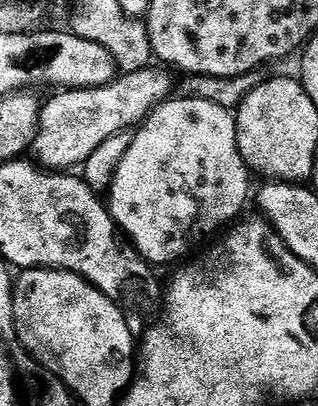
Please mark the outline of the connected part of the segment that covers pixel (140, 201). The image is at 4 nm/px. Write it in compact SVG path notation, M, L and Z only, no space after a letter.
M171 97L160 103L143 120L134 132L128 152L117 165L109 188L111 218L115 220L116 228L126 238L127 235L131 238L128 239L130 246L148 263L178 264L188 258L186 255L198 243L205 242L210 235L218 236L224 228L240 218L238 215L242 213L243 206L247 203L247 194L251 191L250 178L252 179L249 168L237 145L234 114L210 101Z

